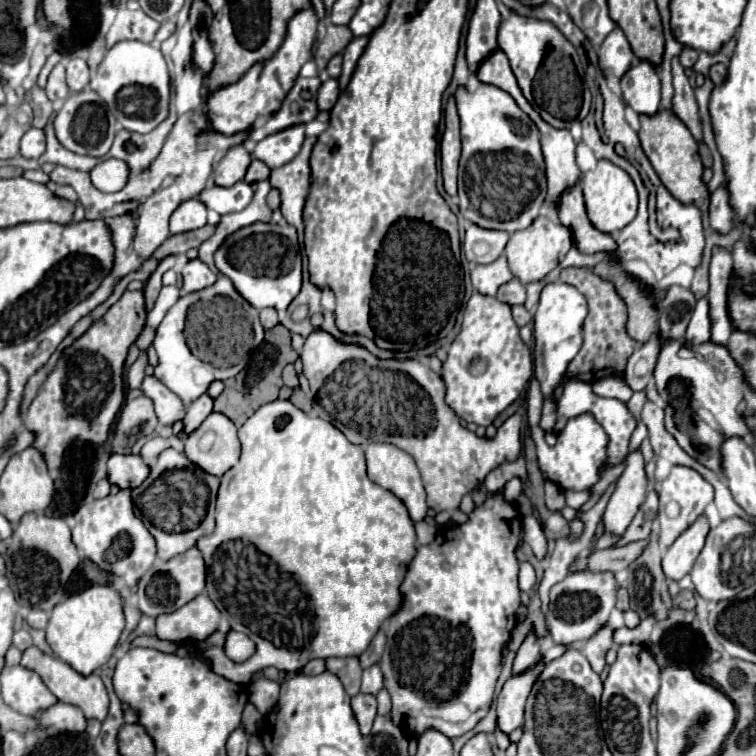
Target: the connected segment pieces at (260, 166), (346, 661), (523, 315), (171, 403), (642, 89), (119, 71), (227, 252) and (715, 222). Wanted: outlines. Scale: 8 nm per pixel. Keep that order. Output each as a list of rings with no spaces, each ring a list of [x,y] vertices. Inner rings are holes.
[[[254,158],[250,168],[248,168],[248,172],[246,172],[246,176],[244,176],[244,180],[248,184],[254,184],[254,182],[260,182],[260,180],[266,180],[268,176],[270,176],[270,168],[262,160]]]
[[[356,656],[350,658],[328,658],[326,660],[326,670],[336,674],[340,682],[344,684],[346,692],[350,696],[356,696],[360,692],[360,676],[362,676],[362,666]]]
[[[514,306],[512,308],[512,316],[514,316],[514,322],[522,328],[526,326],[530,320],[532,320],[532,312],[528,312],[524,306]]]
[[[144,376],[140,390],[144,396],[148,396],[154,402],[154,410],[160,424],[172,426],[176,420],[186,416],[182,400],[174,392],[170,392],[164,384],[160,384],[156,376]]]
[[[638,62],[622,78],[622,98],[636,112],[654,116],[660,108],[660,78],[652,64]]]
[[[122,40],[114,44],[100,62],[96,76],[90,80],[90,88],[98,92],[116,120],[130,132],[150,132],[168,116],[170,76],[166,60],[154,44],[138,40]]]
[[[256,222],[252,226],[240,228],[214,254],[216,268],[228,276],[236,290],[258,310],[276,308],[278,312],[286,310],[288,304],[296,298],[302,286],[302,260],[296,228],[280,226],[274,222]]]
[[[720,186],[718,190],[712,192],[712,198],[710,198],[710,230],[718,234],[728,234],[734,228],[732,218],[734,218],[734,212],[728,204],[728,194],[724,186]]]

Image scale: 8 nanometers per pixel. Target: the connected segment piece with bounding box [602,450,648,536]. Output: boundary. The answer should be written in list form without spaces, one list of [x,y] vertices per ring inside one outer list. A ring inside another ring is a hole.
[[[630,452],[626,458],[626,468],[618,480],[618,486],[606,506],[602,516],[602,524],[606,532],[622,536],[632,518],[636,516],[640,504],[646,498],[646,474],[644,474],[644,460],[640,452]]]

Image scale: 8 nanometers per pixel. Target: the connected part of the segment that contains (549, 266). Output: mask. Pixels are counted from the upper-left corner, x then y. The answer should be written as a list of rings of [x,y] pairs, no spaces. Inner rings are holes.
[[[538,216],[526,230],[514,232],[510,236],[504,256],[508,258],[510,272],[522,284],[530,284],[530,282],[542,280],[548,272],[552,272],[560,264],[560,260],[564,260],[564,256],[570,248],[572,248],[572,234],[568,232],[568,228],[564,228],[556,220],[550,220],[548,216]]]

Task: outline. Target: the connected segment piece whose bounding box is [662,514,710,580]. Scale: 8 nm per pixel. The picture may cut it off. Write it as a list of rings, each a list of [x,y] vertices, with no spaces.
[[[702,514],[690,528],[686,528],[676,538],[676,542],[666,550],[666,554],[662,558],[662,570],[668,578],[680,580],[682,576],[686,576],[690,572],[696,556],[704,548],[704,540],[706,540],[708,532],[710,532],[710,522],[708,522],[706,514]]]

